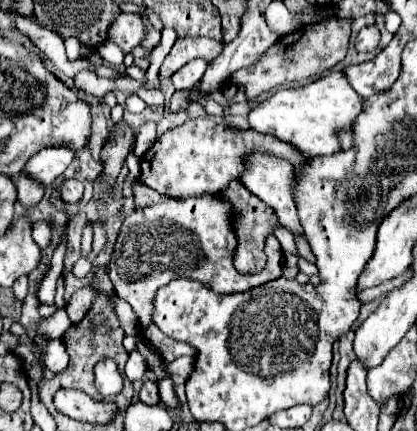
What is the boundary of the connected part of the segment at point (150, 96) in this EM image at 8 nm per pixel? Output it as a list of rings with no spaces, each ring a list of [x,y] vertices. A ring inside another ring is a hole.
[[[138,90],[138,96],[148,104],[148,106],[164,106],[164,94],[160,90]]]

